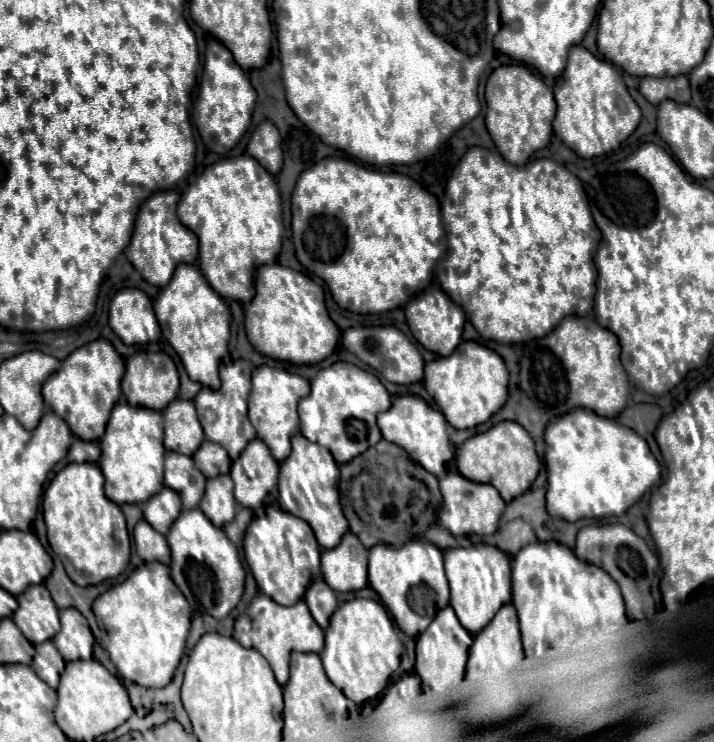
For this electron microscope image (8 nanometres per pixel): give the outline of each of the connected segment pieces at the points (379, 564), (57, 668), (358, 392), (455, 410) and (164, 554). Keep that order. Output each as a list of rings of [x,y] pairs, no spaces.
[[[408,541],[402,547],[392,547],[392,545],[374,545],[368,555],[368,583],[370,587],[380,595],[382,603],[394,617],[396,625],[410,637],[420,635],[436,617],[438,609],[444,609],[450,601],[450,589],[448,581],[444,575],[444,565],[442,565],[442,551],[426,541]]]
[[[44,641],[40,645],[35,646],[35,656],[31,667],[42,680],[52,688],[56,688],[59,685],[60,676],[65,670],[66,662],[58,649],[54,647],[52,641]]]
[[[338,361],[334,365],[330,365],[328,369],[320,369],[318,375],[312,379],[312,391],[308,397],[304,397],[298,405],[298,413],[300,413],[300,431],[306,439],[326,447],[332,457],[336,459],[338,465],[352,461],[356,455],[364,453],[368,447],[376,445],[382,435],[380,429],[376,425],[376,415],[384,409],[390,407],[390,393],[386,391],[386,387],[380,383],[380,379],[352,363],[344,363]]]
[[[464,341],[450,357],[438,357],[424,367],[424,387],[442,409],[446,421],[454,429],[470,429],[486,423],[508,397],[508,371],[502,357],[476,343]]]
[[[144,519],[138,521],[134,529],[134,543],[136,551],[144,561],[160,561],[164,565],[170,565],[170,549],[166,543],[166,537],[156,533]]]

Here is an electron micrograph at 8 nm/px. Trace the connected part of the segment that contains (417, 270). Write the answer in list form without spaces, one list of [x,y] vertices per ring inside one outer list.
[[[326,157],[326,159],[318,161],[316,165],[312,165],[310,169],[302,171],[302,175],[300,175],[300,179],[294,187],[294,193],[292,193],[292,241],[294,241],[294,247],[296,247],[298,261],[304,265],[306,271],[314,273],[316,277],[320,277],[328,285],[328,289],[332,291],[334,301],[342,309],[348,309],[352,313],[362,313],[362,315],[366,315],[366,313],[384,313],[384,311],[390,311],[390,309],[396,309],[396,307],[404,305],[412,297],[412,293],[422,291],[430,283],[434,263],[444,253],[444,229],[442,229],[442,223],[440,223],[440,203],[432,193],[422,189],[414,179],[410,179],[406,175],[380,173],[380,171],[370,169],[370,167],[362,167],[362,165],[358,165],[350,159]]]

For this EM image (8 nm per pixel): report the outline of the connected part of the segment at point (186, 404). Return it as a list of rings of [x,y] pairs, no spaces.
[[[176,399],[168,409],[162,411],[164,417],[164,447],[176,453],[192,455],[204,441],[204,431],[196,417],[196,407],[188,399]]]

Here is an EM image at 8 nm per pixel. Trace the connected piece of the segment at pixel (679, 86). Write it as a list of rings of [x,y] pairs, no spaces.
[[[644,77],[640,81],[640,93],[652,103],[658,105],[664,99],[672,99],[676,103],[690,103],[688,77]]]

